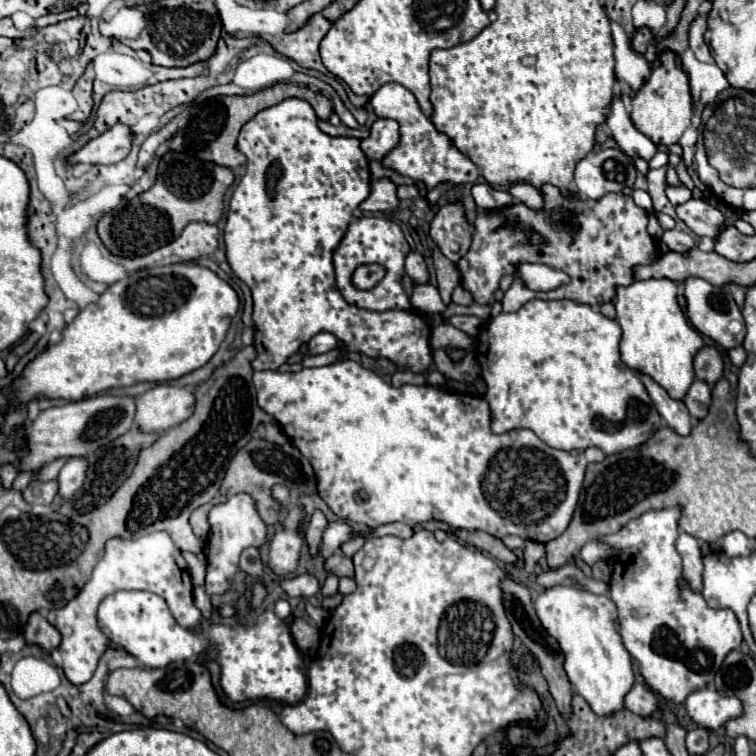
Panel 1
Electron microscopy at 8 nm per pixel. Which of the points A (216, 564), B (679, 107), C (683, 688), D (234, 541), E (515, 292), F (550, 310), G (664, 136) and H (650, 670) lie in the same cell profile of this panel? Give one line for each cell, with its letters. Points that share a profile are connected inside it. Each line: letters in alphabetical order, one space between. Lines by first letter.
A D
B G
C H
E
F

